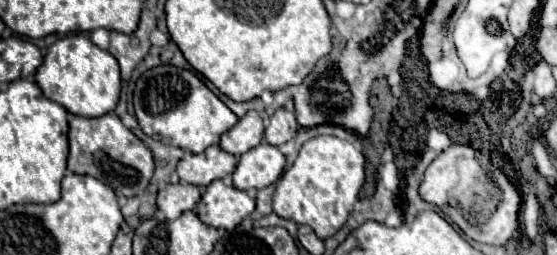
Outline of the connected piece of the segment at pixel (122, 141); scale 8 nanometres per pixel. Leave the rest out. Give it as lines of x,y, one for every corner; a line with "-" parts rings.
106,114
98,118
84,116
68,116
68,170
74,174
88,174
98,178
100,182
112,186
118,196
138,196
150,184
154,172
152,152
138,140
116,114

